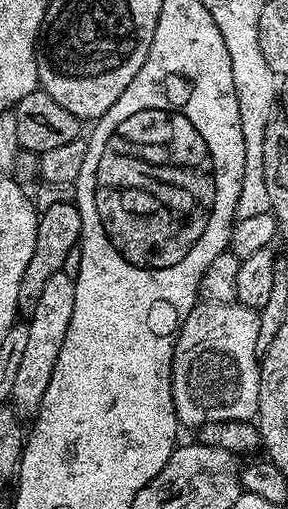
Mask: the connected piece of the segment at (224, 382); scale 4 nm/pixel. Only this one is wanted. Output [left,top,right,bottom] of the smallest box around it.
[171,303,259,430]

